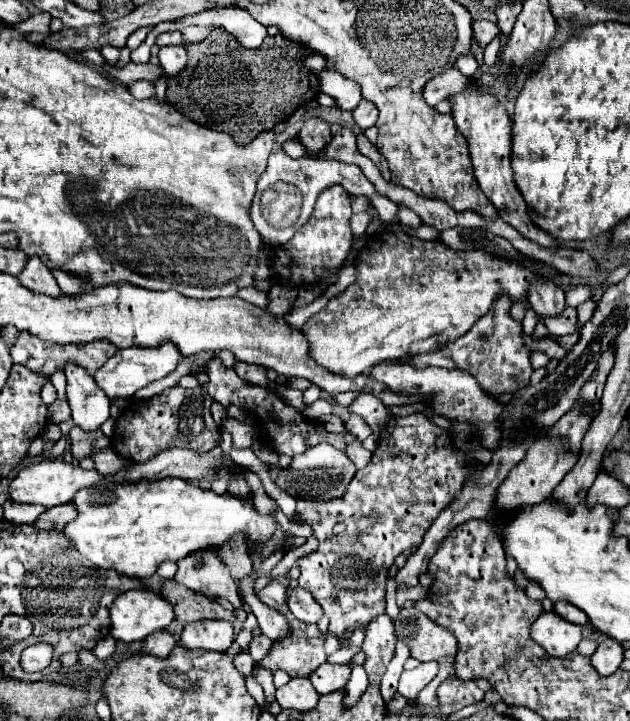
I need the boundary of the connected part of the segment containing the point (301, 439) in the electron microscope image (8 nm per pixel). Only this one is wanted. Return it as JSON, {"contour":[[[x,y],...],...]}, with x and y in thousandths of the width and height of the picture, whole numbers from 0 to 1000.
{"contour":[[[338,495],[332,503],[329,503],[329,520],[332,520],[332,531],[329,531],[329,542],[338,545],[341,556],[348,559],[357,559],[357,562],[379,562],[386,567],[395,567],[402,573],[408,573],[414,578],[414,592],[417,592],[417,601],[424,603],[430,620],[437,623],[437,628],[443,631],[459,631],[459,634],[468,634],[468,631],[478,631],[484,628],[490,620],[497,617],[506,617],[510,612],[522,612],[525,617],[532,617],[535,623],[548,626],[548,612],[541,603],[529,603],[522,598],[516,598],[510,589],[503,587],[487,587],[478,573],[471,567],[465,567],[462,562],[456,562],[433,540],[414,540],[408,534],[398,534],[392,528],[386,528],[373,512],[360,512],[348,495]]]}

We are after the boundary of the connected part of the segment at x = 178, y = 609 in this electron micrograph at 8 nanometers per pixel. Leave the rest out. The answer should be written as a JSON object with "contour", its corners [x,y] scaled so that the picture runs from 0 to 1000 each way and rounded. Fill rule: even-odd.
{"contour":[[[275,803],[262,806],[259,817],[256,817],[259,831],[265,831],[275,845],[278,845],[278,856],[281,861],[294,870],[300,864],[310,861],[325,861],[325,859],[341,859],[341,861],[360,861],[360,864],[373,864],[376,856],[370,847],[354,845],[344,834],[310,825],[306,820],[281,811]]]}

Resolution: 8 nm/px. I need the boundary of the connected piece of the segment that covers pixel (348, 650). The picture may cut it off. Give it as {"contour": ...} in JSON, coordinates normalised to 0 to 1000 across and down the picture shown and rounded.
{"contour":[[[567,895],[567,897],[541,897],[535,906],[522,908],[519,917],[522,920],[554,920],[567,908],[567,903],[573,903],[573,895]]]}

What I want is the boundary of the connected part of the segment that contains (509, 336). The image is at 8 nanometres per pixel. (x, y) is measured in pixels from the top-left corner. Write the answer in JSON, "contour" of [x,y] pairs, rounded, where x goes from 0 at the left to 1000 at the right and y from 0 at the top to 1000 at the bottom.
{"contour":[[[789,412],[783,417],[776,434],[763,440],[751,456],[729,467],[722,476],[710,479],[700,487],[687,490],[671,490],[668,495],[652,495],[649,503],[659,509],[706,509],[706,512],[735,512],[744,515],[757,531],[783,548],[798,548],[798,545],[814,545],[827,537],[840,534],[840,523],[846,517],[846,509],[840,503],[840,484],[830,476],[830,454],[808,437],[814,417],[808,412]]]}

